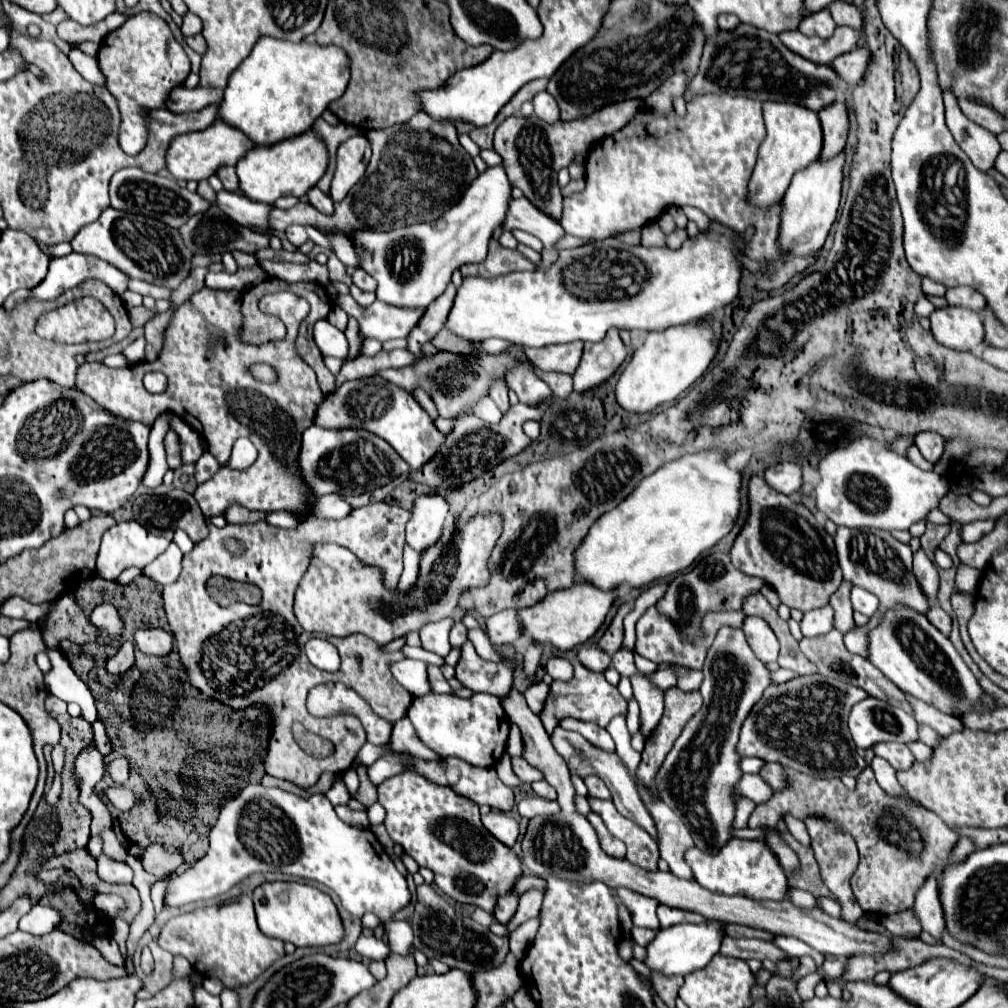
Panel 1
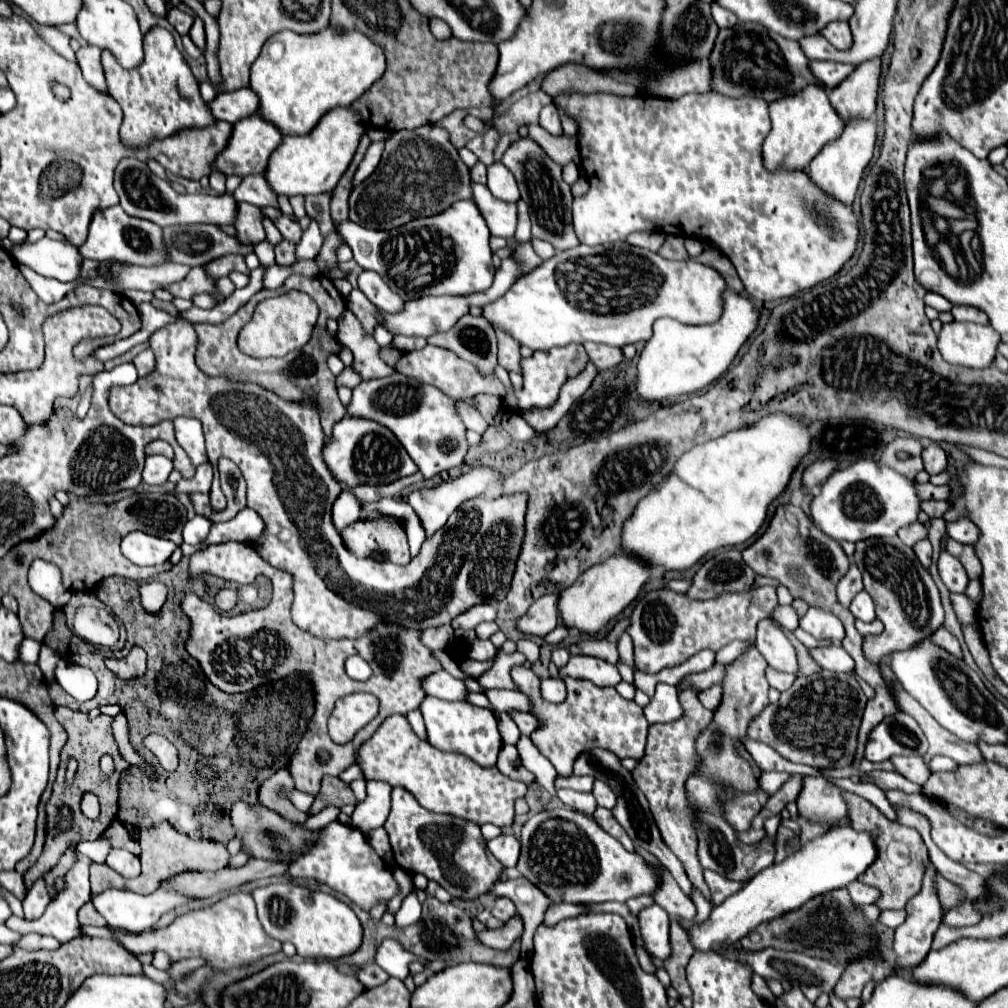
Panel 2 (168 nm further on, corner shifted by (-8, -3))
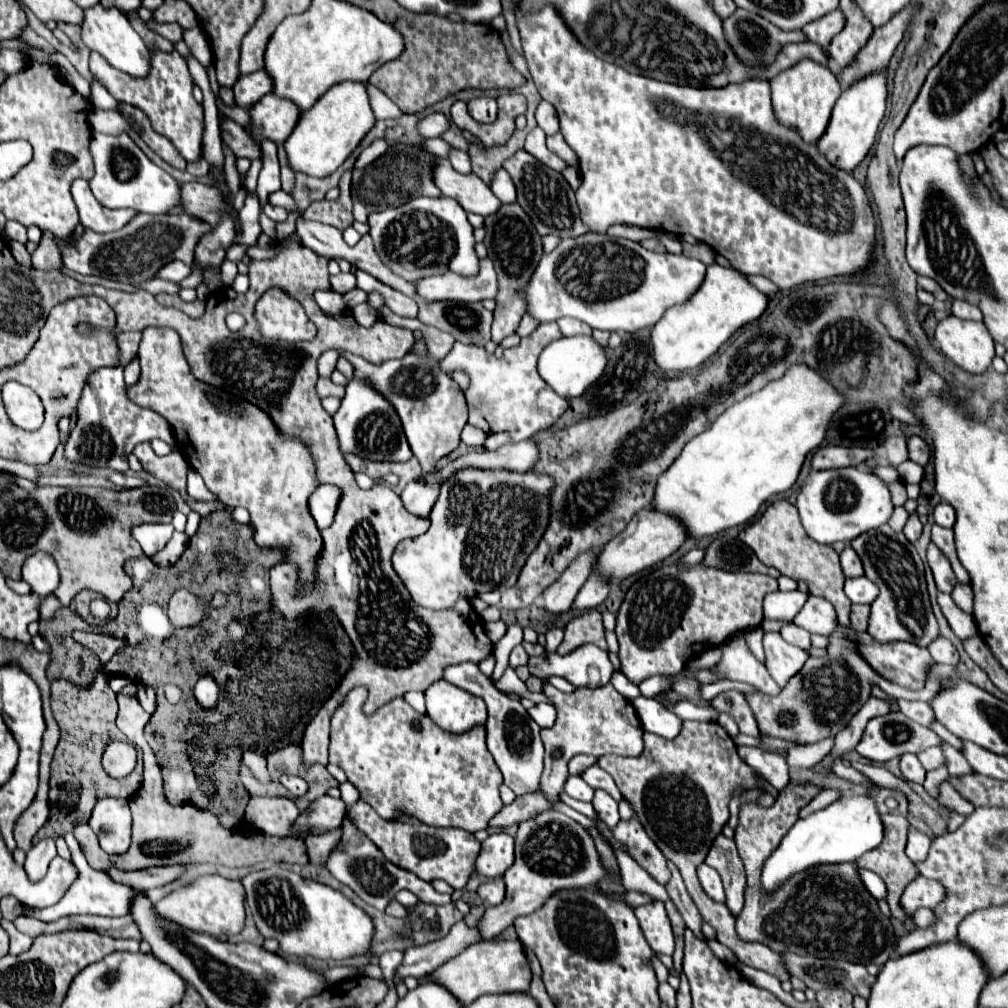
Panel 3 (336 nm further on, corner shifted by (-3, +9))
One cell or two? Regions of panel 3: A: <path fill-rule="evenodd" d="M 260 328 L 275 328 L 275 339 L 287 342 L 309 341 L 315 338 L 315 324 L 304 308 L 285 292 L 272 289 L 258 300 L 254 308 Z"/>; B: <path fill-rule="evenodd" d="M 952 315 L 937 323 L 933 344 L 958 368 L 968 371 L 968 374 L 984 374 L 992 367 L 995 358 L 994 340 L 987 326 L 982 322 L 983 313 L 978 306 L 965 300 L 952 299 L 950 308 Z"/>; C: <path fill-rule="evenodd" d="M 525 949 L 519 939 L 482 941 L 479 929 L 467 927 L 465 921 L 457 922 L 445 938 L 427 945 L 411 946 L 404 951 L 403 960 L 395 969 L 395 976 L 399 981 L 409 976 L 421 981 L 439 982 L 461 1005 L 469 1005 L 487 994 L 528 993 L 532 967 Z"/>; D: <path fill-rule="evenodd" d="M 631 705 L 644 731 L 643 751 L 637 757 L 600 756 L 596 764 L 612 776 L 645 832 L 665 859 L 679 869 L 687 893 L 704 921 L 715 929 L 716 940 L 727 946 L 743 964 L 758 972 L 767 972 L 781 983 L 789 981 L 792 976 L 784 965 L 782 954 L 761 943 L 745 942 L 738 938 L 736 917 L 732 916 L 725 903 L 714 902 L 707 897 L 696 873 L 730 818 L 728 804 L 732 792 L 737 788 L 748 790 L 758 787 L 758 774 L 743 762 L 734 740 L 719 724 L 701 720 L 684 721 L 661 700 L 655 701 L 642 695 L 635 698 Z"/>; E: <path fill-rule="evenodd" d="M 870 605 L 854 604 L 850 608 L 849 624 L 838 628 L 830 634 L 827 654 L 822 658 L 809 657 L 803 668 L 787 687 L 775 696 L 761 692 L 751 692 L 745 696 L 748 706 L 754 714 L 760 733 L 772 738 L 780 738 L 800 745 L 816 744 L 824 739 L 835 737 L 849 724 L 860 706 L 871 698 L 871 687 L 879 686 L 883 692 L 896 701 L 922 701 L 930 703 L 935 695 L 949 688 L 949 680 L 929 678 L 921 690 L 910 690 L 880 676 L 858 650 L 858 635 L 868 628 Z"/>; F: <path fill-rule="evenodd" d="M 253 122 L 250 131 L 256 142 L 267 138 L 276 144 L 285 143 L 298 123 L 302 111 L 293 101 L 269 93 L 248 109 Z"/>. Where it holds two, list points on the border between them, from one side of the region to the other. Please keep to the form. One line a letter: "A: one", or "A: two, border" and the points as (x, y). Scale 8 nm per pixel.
A: one
B: two, border (951, 315), (958, 316), (961, 319), (981, 321)
C: two, border (481, 941), (471, 943), (463, 948), (453, 957), (442, 963), (425, 979)
D: two, border (684, 721), (680, 731), (673, 738), (666, 738), (661, 734), (648, 731), (644, 732)
E: one
F: one

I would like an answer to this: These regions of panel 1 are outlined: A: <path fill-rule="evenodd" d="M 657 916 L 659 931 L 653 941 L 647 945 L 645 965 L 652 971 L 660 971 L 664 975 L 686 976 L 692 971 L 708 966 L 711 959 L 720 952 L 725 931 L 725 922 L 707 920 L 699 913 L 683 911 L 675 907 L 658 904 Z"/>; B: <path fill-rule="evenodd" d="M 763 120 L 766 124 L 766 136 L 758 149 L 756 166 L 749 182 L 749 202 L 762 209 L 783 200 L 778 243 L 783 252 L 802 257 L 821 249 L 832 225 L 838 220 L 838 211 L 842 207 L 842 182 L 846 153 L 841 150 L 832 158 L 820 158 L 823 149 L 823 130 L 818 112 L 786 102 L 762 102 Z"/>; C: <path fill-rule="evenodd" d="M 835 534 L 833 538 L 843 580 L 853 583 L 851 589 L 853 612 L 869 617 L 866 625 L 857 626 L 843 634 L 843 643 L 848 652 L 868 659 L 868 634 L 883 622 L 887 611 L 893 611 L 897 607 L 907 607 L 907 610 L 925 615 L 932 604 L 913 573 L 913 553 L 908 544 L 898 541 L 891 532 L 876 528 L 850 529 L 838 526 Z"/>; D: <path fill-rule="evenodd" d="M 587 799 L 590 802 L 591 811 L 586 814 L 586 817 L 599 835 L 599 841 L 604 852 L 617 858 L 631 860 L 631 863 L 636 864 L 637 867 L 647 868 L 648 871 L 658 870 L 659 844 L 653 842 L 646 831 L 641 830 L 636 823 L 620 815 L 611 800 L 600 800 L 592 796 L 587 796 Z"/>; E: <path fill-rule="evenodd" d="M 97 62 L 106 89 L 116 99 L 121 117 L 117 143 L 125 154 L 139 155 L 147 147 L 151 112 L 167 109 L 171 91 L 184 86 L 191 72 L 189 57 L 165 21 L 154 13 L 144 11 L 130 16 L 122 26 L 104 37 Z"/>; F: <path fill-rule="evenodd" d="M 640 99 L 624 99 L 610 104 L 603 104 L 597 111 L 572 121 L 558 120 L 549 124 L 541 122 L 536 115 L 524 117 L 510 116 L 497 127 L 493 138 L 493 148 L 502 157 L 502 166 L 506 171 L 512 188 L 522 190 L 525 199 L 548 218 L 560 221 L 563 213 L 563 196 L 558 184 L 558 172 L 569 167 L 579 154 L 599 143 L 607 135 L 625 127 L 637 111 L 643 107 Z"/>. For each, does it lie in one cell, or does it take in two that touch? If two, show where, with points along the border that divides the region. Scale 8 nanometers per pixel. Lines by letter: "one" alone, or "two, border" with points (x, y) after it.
A: two, border (707, 921), (699, 923), (680, 922), (659, 928)
B: two, border (819, 158), (810, 162), (791, 178), (783, 199)
C: two, border (853, 586), (857, 585), (864, 588), (876, 597), (876, 609), (869, 618)
D: two, border (591, 811), (595, 811), (607, 830), (623, 842), (626, 847), (625, 857)
E: one
F: one

